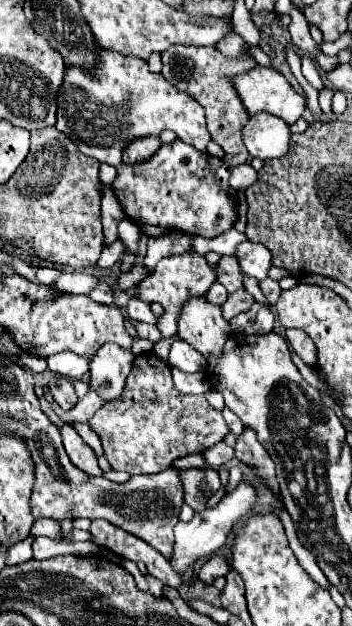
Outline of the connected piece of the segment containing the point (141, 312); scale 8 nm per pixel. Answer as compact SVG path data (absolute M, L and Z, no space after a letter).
M135 297L129 299L129 305L127 305L127 317L129 319L135 319L135 321L145 321L145 323L157 323L157 317L151 313L149 305L143 303L143 301L135 301Z

